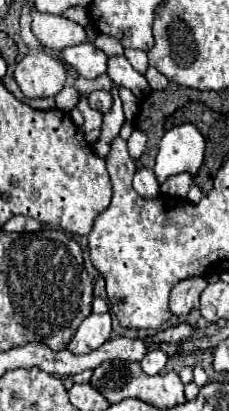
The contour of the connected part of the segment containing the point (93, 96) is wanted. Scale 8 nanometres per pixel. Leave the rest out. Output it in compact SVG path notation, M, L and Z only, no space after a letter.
M92 91L88 95L88 103L92 109L96 109L100 113L108 113L112 107L112 95L108 91Z

